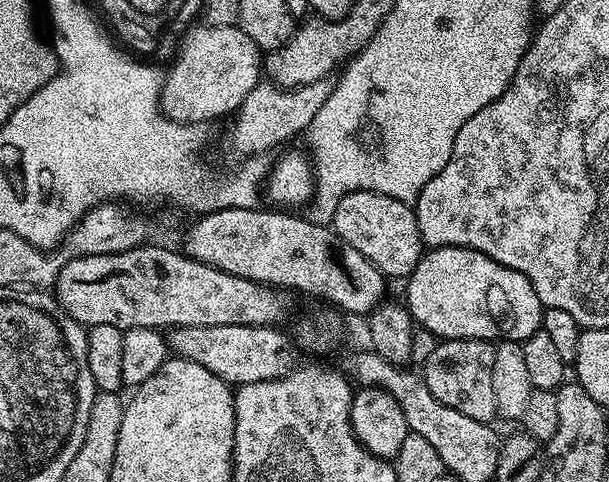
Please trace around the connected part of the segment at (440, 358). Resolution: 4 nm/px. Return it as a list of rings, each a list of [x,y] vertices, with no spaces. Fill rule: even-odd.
[[[440,340],[437,348],[424,360],[422,377],[431,394],[446,406],[454,406],[466,418],[474,418],[483,424],[492,424],[497,419],[493,391],[493,363],[495,347],[487,340]]]

